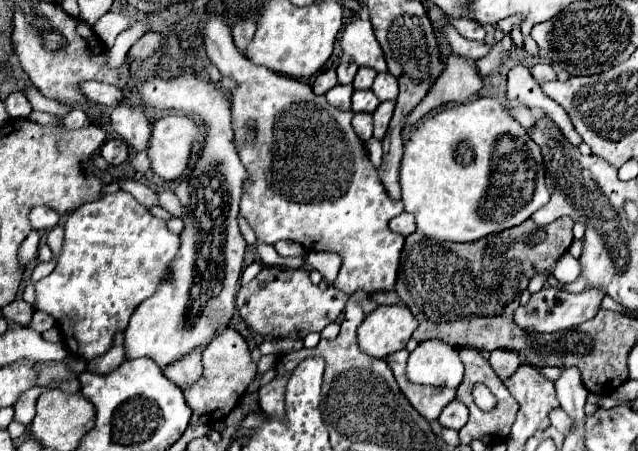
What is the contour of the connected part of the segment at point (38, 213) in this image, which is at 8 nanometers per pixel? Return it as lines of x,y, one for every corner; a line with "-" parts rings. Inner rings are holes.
35,206
29,216
35,230
51,230
59,222
59,214
47,206

